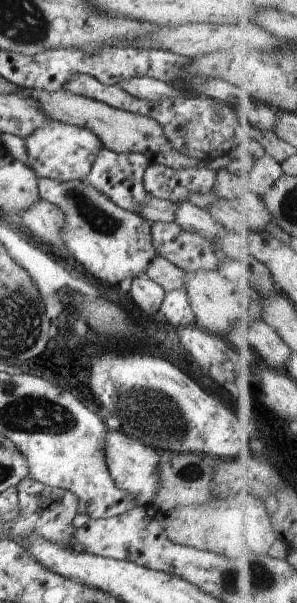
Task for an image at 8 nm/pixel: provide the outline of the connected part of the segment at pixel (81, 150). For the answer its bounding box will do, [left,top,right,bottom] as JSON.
[21,121,103,181]

